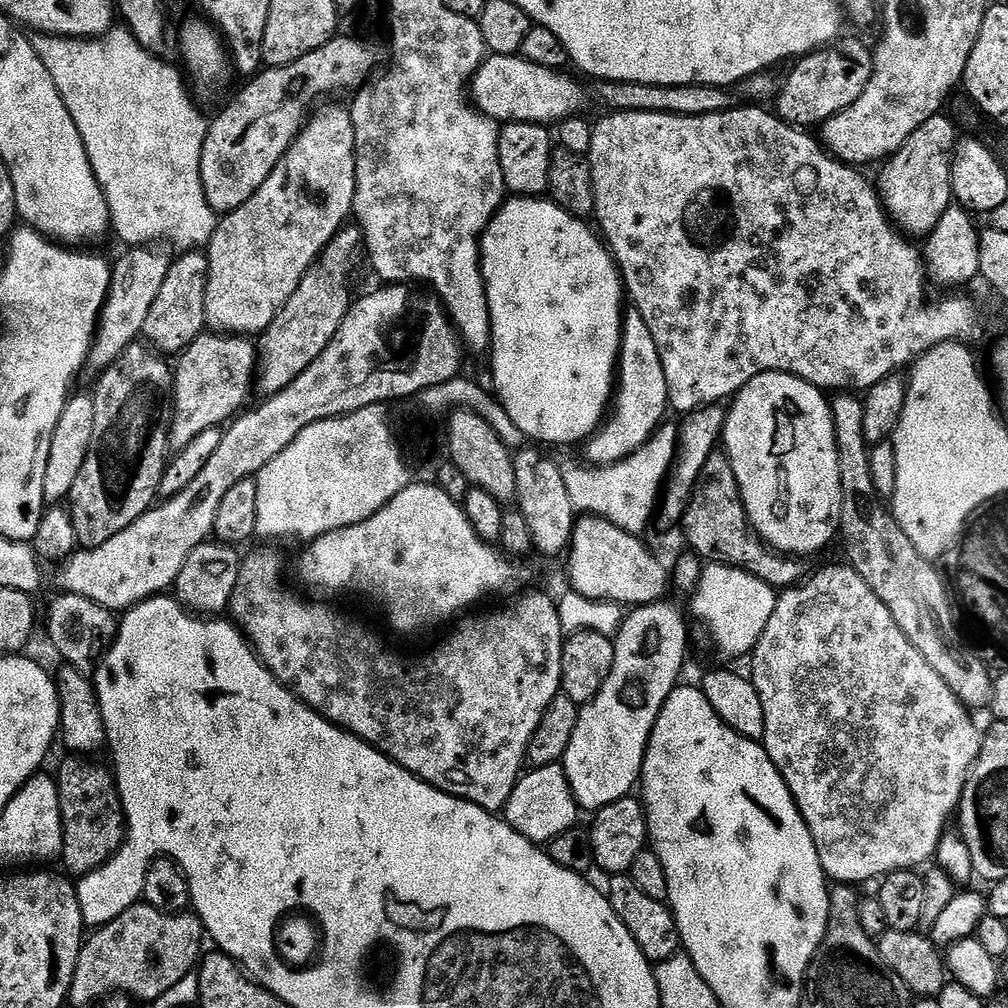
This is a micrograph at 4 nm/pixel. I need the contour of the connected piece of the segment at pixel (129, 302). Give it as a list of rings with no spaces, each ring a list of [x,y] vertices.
[[[132,246],[120,261],[115,261],[112,287],[108,290],[104,310],[100,314],[96,343],[88,355],[86,368],[89,373],[104,373],[129,346],[141,339],[150,306],[154,306],[154,298],[158,298],[158,290],[162,290],[162,282],[166,282],[170,263],[170,256],[158,249],[156,246]]]

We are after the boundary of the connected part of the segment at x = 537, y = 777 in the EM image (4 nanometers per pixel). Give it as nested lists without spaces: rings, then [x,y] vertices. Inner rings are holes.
[[[558,763],[525,771],[517,780],[502,816],[515,832],[537,846],[544,846],[548,841],[558,838],[558,834],[577,827],[576,812],[578,803],[572,792],[572,783],[564,772],[563,763]]]

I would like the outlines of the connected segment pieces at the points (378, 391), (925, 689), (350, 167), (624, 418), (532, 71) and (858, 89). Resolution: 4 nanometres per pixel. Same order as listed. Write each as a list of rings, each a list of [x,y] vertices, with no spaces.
[[[342,322],[342,326],[338,326],[338,334],[334,334],[330,346],[322,350],[320,359],[313,367],[306,369],[289,388],[265,399],[262,402],[264,404],[253,412],[245,411],[237,415],[224,428],[222,446],[214,450],[214,458],[210,458],[210,462],[202,466],[202,474],[198,474],[198,478],[186,490],[178,493],[172,500],[164,500],[149,508],[146,514],[142,514],[142,518],[126,526],[122,534],[114,534],[110,542],[102,542],[102,546],[91,550],[74,551],[63,565],[67,591],[73,596],[92,599],[117,614],[133,608],[143,600],[149,600],[152,596],[167,593],[175,585],[182,566],[186,566],[186,558],[190,558],[188,548],[194,551],[213,535],[214,530],[208,524],[216,527],[216,515],[218,506],[222,506],[222,498],[226,498],[227,492],[238,486],[238,482],[255,477],[266,466],[266,462],[274,462],[274,458],[278,458],[278,454],[282,454],[282,450],[290,446],[288,440],[294,442],[294,438],[298,438],[300,424],[296,424],[296,420],[312,420],[312,416],[323,416],[325,420],[329,420],[334,418],[332,412],[339,412],[344,416],[344,408],[355,408],[356,411],[368,408],[371,404],[376,404],[376,396],[384,396],[384,380],[380,380],[380,372],[376,372],[376,328],[360,328],[360,332],[352,336],[352,328]]]
[[[832,564],[821,570],[817,576],[809,575],[795,588],[785,588],[779,593],[776,609],[751,653],[752,672],[750,679],[764,698],[764,749],[784,776],[796,806],[808,823],[810,834],[816,843],[824,874],[829,881],[860,886],[863,880],[883,878],[890,872],[916,870],[927,860],[931,861],[940,848],[940,839],[949,827],[948,819],[957,815],[960,799],[980,759],[985,737],[982,728],[972,721],[973,713],[967,704],[956,696],[954,690],[934,670],[934,666],[920,653],[909,633],[902,627],[889,605],[884,604],[875,589],[868,585],[859,567],[847,568],[844,564]]]
[[[345,107],[319,108],[309,117],[290,150],[259,187],[258,193],[238,210],[223,215],[211,242],[206,246],[208,282],[206,308],[208,321],[219,331],[243,336],[261,335],[281,312],[282,306],[301,284],[320,252],[331,245],[353,213],[357,188],[356,127]]]
[[[636,324],[636,328],[624,325],[622,340],[636,340],[636,352],[640,352],[644,360],[640,360],[640,356],[632,356],[632,348],[628,348],[628,368],[620,368],[614,407],[603,427],[587,441],[586,460],[589,465],[616,464],[620,460],[625,460],[630,453],[637,452],[655,434],[657,428],[661,427],[663,420],[660,419],[663,418],[664,411],[669,411],[670,397],[666,374],[660,376],[660,371],[664,369],[660,365],[660,356],[652,356],[653,344],[648,344],[648,335],[651,333],[648,325],[643,328],[640,328],[640,324]]]
[[[523,54],[489,55],[480,65],[470,85],[470,96],[485,115],[500,122],[527,122],[551,125],[581,115],[584,108],[584,88],[559,67],[548,67],[528,60]]]
[[[841,39],[835,46],[810,52],[795,61],[796,69],[788,72],[784,91],[780,93],[774,104],[780,119],[793,126],[808,126],[804,124],[820,126],[832,115],[858,102],[864,87],[870,82],[873,53],[869,49],[864,49],[856,40],[843,40]]]

